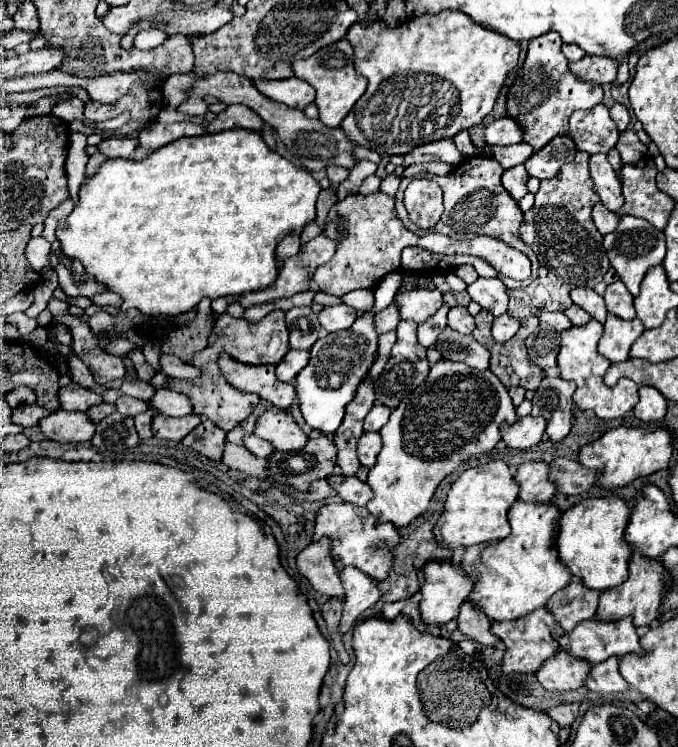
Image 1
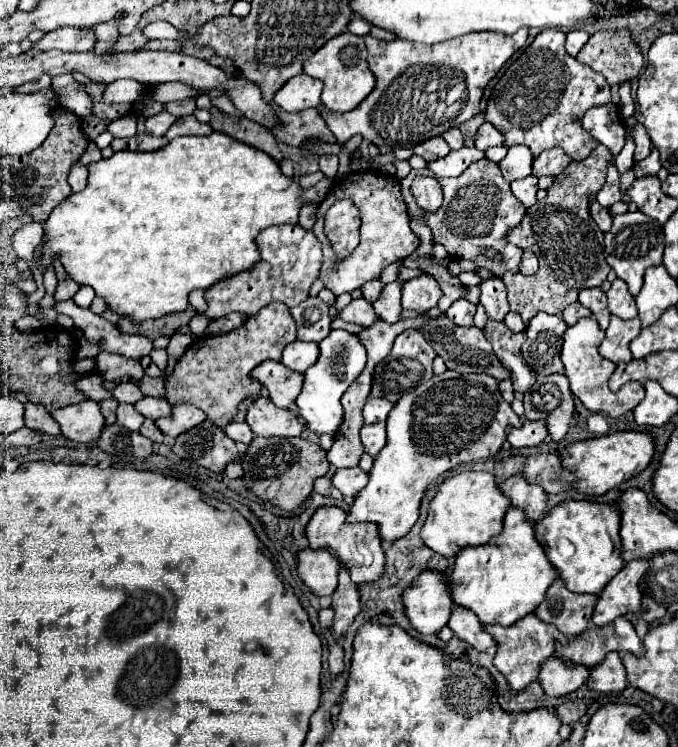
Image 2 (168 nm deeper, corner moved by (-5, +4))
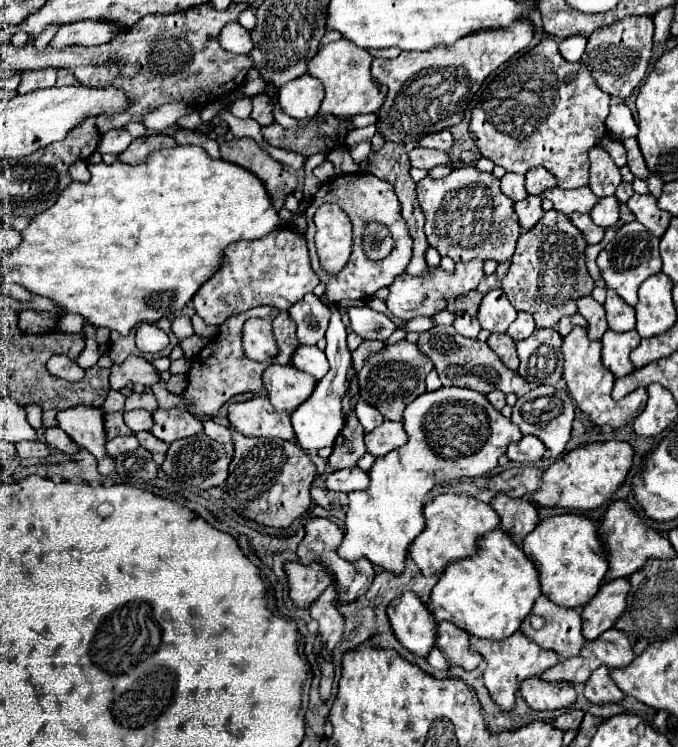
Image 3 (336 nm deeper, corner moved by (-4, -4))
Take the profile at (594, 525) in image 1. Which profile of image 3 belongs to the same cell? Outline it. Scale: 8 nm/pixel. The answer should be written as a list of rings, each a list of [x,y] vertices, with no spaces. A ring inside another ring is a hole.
[[[551,516],[539,522],[539,526],[527,534],[527,538],[523,538],[521,548],[539,570],[541,592],[563,608],[585,606],[597,594],[607,572],[607,556],[599,540],[597,526],[585,516]]]

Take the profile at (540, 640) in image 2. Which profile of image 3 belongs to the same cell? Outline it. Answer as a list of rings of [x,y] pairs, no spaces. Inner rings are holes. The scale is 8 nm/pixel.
[[[515,632],[513,636],[499,640],[499,642],[491,642],[491,640],[483,640],[483,638],[471,638],[469,648],[471,648],[471,652],[481,654],[483,660],[487,662],[487,668],[483,672],[483,682],[485,682],[485,688],[489,690],[489,694],[491,694],[491,700],[503,712],[513,710],[515,694],[517,694],[517,688],[523,680],[533,678],[533,676],[541,676],[547,668],[551,668],[559,662],[559,656],[555,652],[541,650],[533,640],[523,636],[521,632]]]

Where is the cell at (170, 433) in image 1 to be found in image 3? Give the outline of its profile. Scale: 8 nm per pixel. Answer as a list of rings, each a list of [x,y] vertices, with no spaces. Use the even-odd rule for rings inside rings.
[[[171,408],[171,410],[155,410],[153,412],[153,428],[151,434],[167,444],[179,440],[179,438],[187,438],[193,436],[197,432],[201,432],[203,426],[201,422],[189,414],[183,412],[179,408]]]

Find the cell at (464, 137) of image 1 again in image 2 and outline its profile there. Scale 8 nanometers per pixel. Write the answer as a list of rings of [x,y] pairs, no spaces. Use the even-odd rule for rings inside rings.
[[[452,128],[452,130],[446,130],[446,132],[442,134],[442,138],[448,142],[448,146],[450,146],[452,150],[460,150],[460,148],[464,146],[464,136],[462,136],[460,128]]]

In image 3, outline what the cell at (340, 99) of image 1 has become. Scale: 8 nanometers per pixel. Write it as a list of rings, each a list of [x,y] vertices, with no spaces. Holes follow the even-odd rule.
[[[337,40],[319,50],[315,58],[307,64],[307,74],[315,76],[321,80],[325,86],[325,100],[321,104],[323,116],[333,114],[333,116],[357,116],[357,114],[367,114],[367,112],[379,112],[379,108],[385,102],[387,96],[387,86],[381,86],[373,80],[371,76],[371,54],[365,48],[353,46],[349,40]]]

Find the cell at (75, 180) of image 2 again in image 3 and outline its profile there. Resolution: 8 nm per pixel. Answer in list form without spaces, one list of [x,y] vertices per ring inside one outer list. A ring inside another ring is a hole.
[[[85,160],[73,162],[73,164],[71,164],[69,174],[71,174],[71,178],[73,178],[73,180],[77,180],[77,182],[87,182],[87,180],[89,180],[89,170],[87,170]]]

